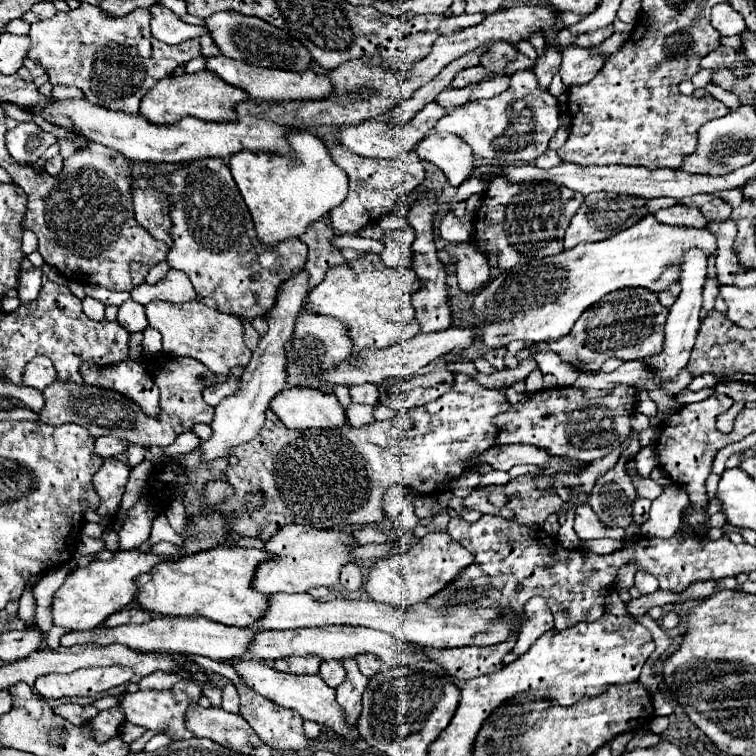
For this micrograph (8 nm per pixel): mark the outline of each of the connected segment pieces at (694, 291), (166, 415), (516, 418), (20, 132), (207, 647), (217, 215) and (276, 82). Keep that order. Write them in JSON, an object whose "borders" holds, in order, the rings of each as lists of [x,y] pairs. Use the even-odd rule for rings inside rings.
{"borders":[[[[689,248],[685,252],[685,260],[681,262],[681,294],[677,296],[675,304],[669,308],[669,316],[665,322],[665,344],[663,350],[645,362],[661,372],[661,382],[675,378],[685,364],[689,362],[689,354],[695,344],[695,336],[699,332],[699,312],[701,312],[701,294],[703,294],[703,284],[707,276],[707,256],[701,252],[701,248]]],[[[167,354],[159,356],[149,356],[149,376],[153,376],[153,382],[159,384],[161,400],[159,400],[159,416],[145,416],[133,400],[125,400],[119,392],[113,392],[109,388],[97,388],[89,384],[75,384],[75,382],[61,382],[55,380],[49,388],[45,388],[45,406],[41,410],[41,422],[59,426],[65,422],[75,422],[81,424],[93,434],[95,438],[111,434],[121,440],[127,440],[129,444],[139,444],[143,448],[151,446],[169,446],[175,442],[175,438],[181,432],[189,432],[193,424],[203,422],[211,424],[213,420],[213,406],[209,406],[203,400],[203,390],[207,386],[225,382],[227,376],[215,376],[201,364],[199,360],[193,358],[173,358]]],[[[617,386],[601,398],[587,398],[575,388],[557,388],[553,392],[537,392],[533,400],[513,410],[507,426],[501,428],[497,444],[531,444],[549,450],[561,458],[593,462],[619,448],[631,432],[629,418],[635,412],[635,390]]],[[[17,124],[7,132],[7,150],[15,162],[31,166],[35,164],[43,152],[55,144],[55,136],[43,132],[35,124]]],[[[157,616],[145,624],[127,624],[117,628],[93,628],[93,630],[75,630],[61,636],[61,646],[75,646],[75,644],[123,644],[127,648],[133,648],[135,652],[169,652],[169,654],[201,654],[213,660],[231,660],[241,658],[247,650],[247,644],[253,638],[251,628],[239,628],[239,626],[225,626],[217,624],[207,618],[193,618],[193,616]]],[[[201,158],[181,164],[177,170],[163,174],[149,164],[141,164],[139,172],[159,192],[165,192],[171,202],[171,236],[175,240],[167,254],[167,262],[175,270],[183,270],[199,298],[211,298],[217,308],[227,314],[257,318],[265,316],[275,302],[275,294],[285,278],[305,266],[307,246],[299,238],[289,238],[275,248],[275,264],[263,268],[259,256],[263,248],[255,240],[251,214],[235,186],[229,166],[221,158]]],[[[223,54],[221,56],[211,56],[205,58],[207,70],[215,72],[221,80],[225,80],[231,86],[243,88],[251,98],[255,100],[273,100],[273,102],[283,102],[283,100],[319,100],[325,98],[333,92],[333,86],[327,76],[315,74],[315,72],[287,72],[287,70],[271,70],[271,68],[259,68],[245,64],[241,60],[229,60]]]]}

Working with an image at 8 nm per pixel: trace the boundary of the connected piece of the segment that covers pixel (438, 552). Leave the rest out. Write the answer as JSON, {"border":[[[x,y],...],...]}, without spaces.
{"border":[[[429,532],[419,540],[417,546],[411,546],[407,552],[377,560],[377,564],[371,568],[369,580],[365,582],[365,592],[377,602],[387,602],[399,610],[407,610],[407,606],[423,602],[439,592],[457,576],[459,570],[469,566],[473,560],[475,556],[459,542],[451,540],[447,532]]]}

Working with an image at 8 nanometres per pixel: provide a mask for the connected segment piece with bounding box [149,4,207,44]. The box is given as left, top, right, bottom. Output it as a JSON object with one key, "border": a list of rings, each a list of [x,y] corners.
{"border":[[[163,4],[151,6],[149,12],[151,12],[151,34],[165,44],[181,44],[185,40],[207,34],[205,26],[193,26],[183,22],[175,12],[165,8]]]}

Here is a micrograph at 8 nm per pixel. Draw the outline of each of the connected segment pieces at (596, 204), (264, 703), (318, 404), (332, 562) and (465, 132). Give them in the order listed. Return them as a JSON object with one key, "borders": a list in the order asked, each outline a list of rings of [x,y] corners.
{"borders":[[[[597,192],[597,194],[589,194],[581,208],[575,212],[567,232],[565,232],[565,248],[573,248],[581,242],[599,242],[605,240],[625,228],[629,228],[631,224],[635,224],[637,220],[641,220],[647,214],[645,210],[645,200],[637,198],[637,196],[627,196],[627,194],[611,194],[611,192]]],[[[237,686],[237,692],[239,692],[239,698],[241,698],[241,704],[239,704],[239,714],[249,722],[249,726],[257,732],[257,736],[269,744],[271,748],[275,750],[305,750],[309,748],[313,742],[319,742],[321,738],[313,740],[313,738],[307,738],[303,734],[303,726],[301,726],[301,716],[293,710],[287,710],[287,708],[281,708],[269,700],[265,700],[263,696],[257,696],[257,692],[253,692],[251,688],[247,686]]],[[[289,388],[289,390],[279,392],[271,400],[271,410],[279,416],[279,420],[287,428],[299,428],[299,430],[303,430],[303,428],[337,428],[337,426],[347,424],[345,410],[337,402],[337,398],[333,394],[323,394],[313,388]]],[[[285,526],[277,530],[275,536],[271,536],[265,542],[265,550],[269,552],[269,558],[257,566],[255,578],[253,578],[253,590],[271,596],[277,592],[307,592],[313,586],[333,586],[339,582],[339,570],[345,562],[353,560],[349,554],[353,548],[353,536],[347,532],[337,530],[313,530],[305,526]]],[[[517,72],[513,76],[511,88],[507,88],[505,92],[501,92],[499,96],[495,96],[491,100],[473,100],[469,104],[463,104],[461,108],[447,108],[447,114],[443,116],[443,120],[437,120],[437,124],[435,124],[437,132],[451,132],[451,134],[457,134],[459,138],[463,138],[471,146],[473,156],[495,158],[495,160],[501,160],[507,164],[515,164],[515,162],[533,164],[537,160],[537,156],[541,156],[549,148],[549,140],[555,136],[557,128],[559,128],[557,100],[551,96],[549,90],[537,88],[537,80],[535,80],[533,72]]]]}

